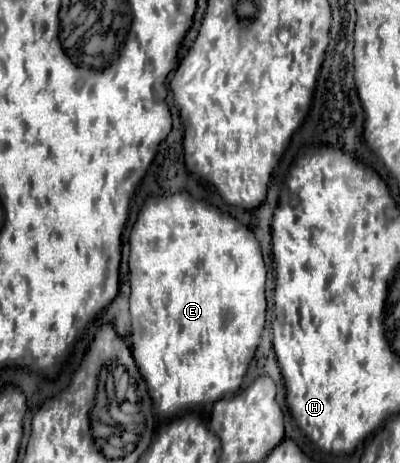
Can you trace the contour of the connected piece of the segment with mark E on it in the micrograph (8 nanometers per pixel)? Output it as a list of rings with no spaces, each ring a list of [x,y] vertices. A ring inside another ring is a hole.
[[[176,191],[176,193],[164,195],[164,197],[150,195],[144,201],[144,205],[140,207],[136,223],[130,233],[130,261],[128,261],[128,265],[130,265],[130,287],[132,287],[132,293],[130,293],[132,355],[134,355],[134,361],[140,369],[140,373],[144,375],[144,379],[148,383],[148,391],[152,395],[154,407],[160,413],[160,417],[174,419],[176,415],[186,413],[198,405],[204,405],[204,403],[210,403],[220,397],[228,397],[228,395],[236,393],[242,385],[246,369],[254,357],[258,343],[260,343],[262,329],[264,329],[264,315],[266,315],[266,267],[264,267],[260,243],[258,243],[254,231],[248,225],[240,223],[236,217],[222,213],[210,201],[194,199],[188,191]]]

